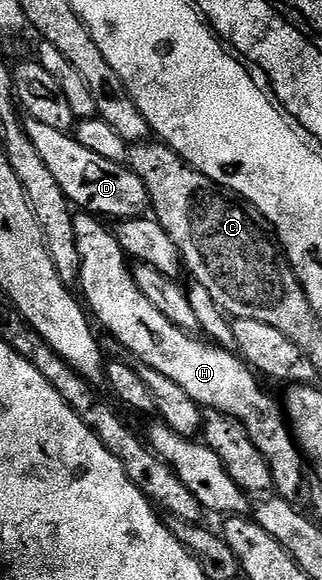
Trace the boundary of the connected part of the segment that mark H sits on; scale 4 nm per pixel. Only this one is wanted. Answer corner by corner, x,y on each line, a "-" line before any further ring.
76,214
73,215
72,221
78,242
78,254
80,255
78,288
84,291
83,303
90,309
91,315
95,317
98,324
98,319
100,319
101,326
109,328
116,335
117,342
122,347
129,348
141,360
139,363
143,367
158,370
158,374
166,374
166,378
178,382
178,386
182,386
182,390
186,390
186,394
190,394
190,398
195,404
199,404
201,409
213,408
222,414
234,417
246,430
246,434
250,434
254,446
258,446
258,450
262,450
262,454
270,466
275,495
288,500
291,504
299,505
300,499
303,496
305,499
306,496
306,488
304,492
304,464
306,465
306,460
288,427
281,405
277,401
275,404
264,393
263,386
259,384
261,381
258,379
257,373
249,368
235,351
222,348
207,339
197,338
193,333
184,332
178,326
174,326
174,322
170,322
170,318
166,318
166,314
162,314
162,310
158,310
158,306
154,306
154,302
150,302
150,298
146,298
146,294
142,294
142,290
138,290
132,277
129,257
125,256
123,250
120,249
120,243
116,241
115,235
109,229
107,232
100,225
103,223
97,217
91,214

